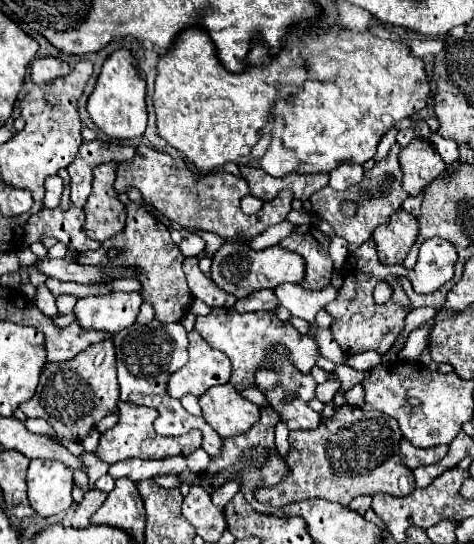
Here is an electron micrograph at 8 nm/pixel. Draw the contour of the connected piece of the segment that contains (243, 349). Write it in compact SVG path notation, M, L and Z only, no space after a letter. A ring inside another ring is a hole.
M215 307L209 315L205 317L197 317L195 321L195 331L213 347L223 351L233 365L233 375L231 375L231 383L237 391L243 391L247 387L255 387L255 371L259 369L261 361L269 355L269 345L285 345L289 349L289 359L295 363L295 367L301 373L309 373L311 367L317 361L317 343L307 337L307 335L299 335L299 331L289 323L289 321L281 321L277 319L275 313L265 313L265 311L257 311L257 313L235 313L233 309L225 307L219 309Z

